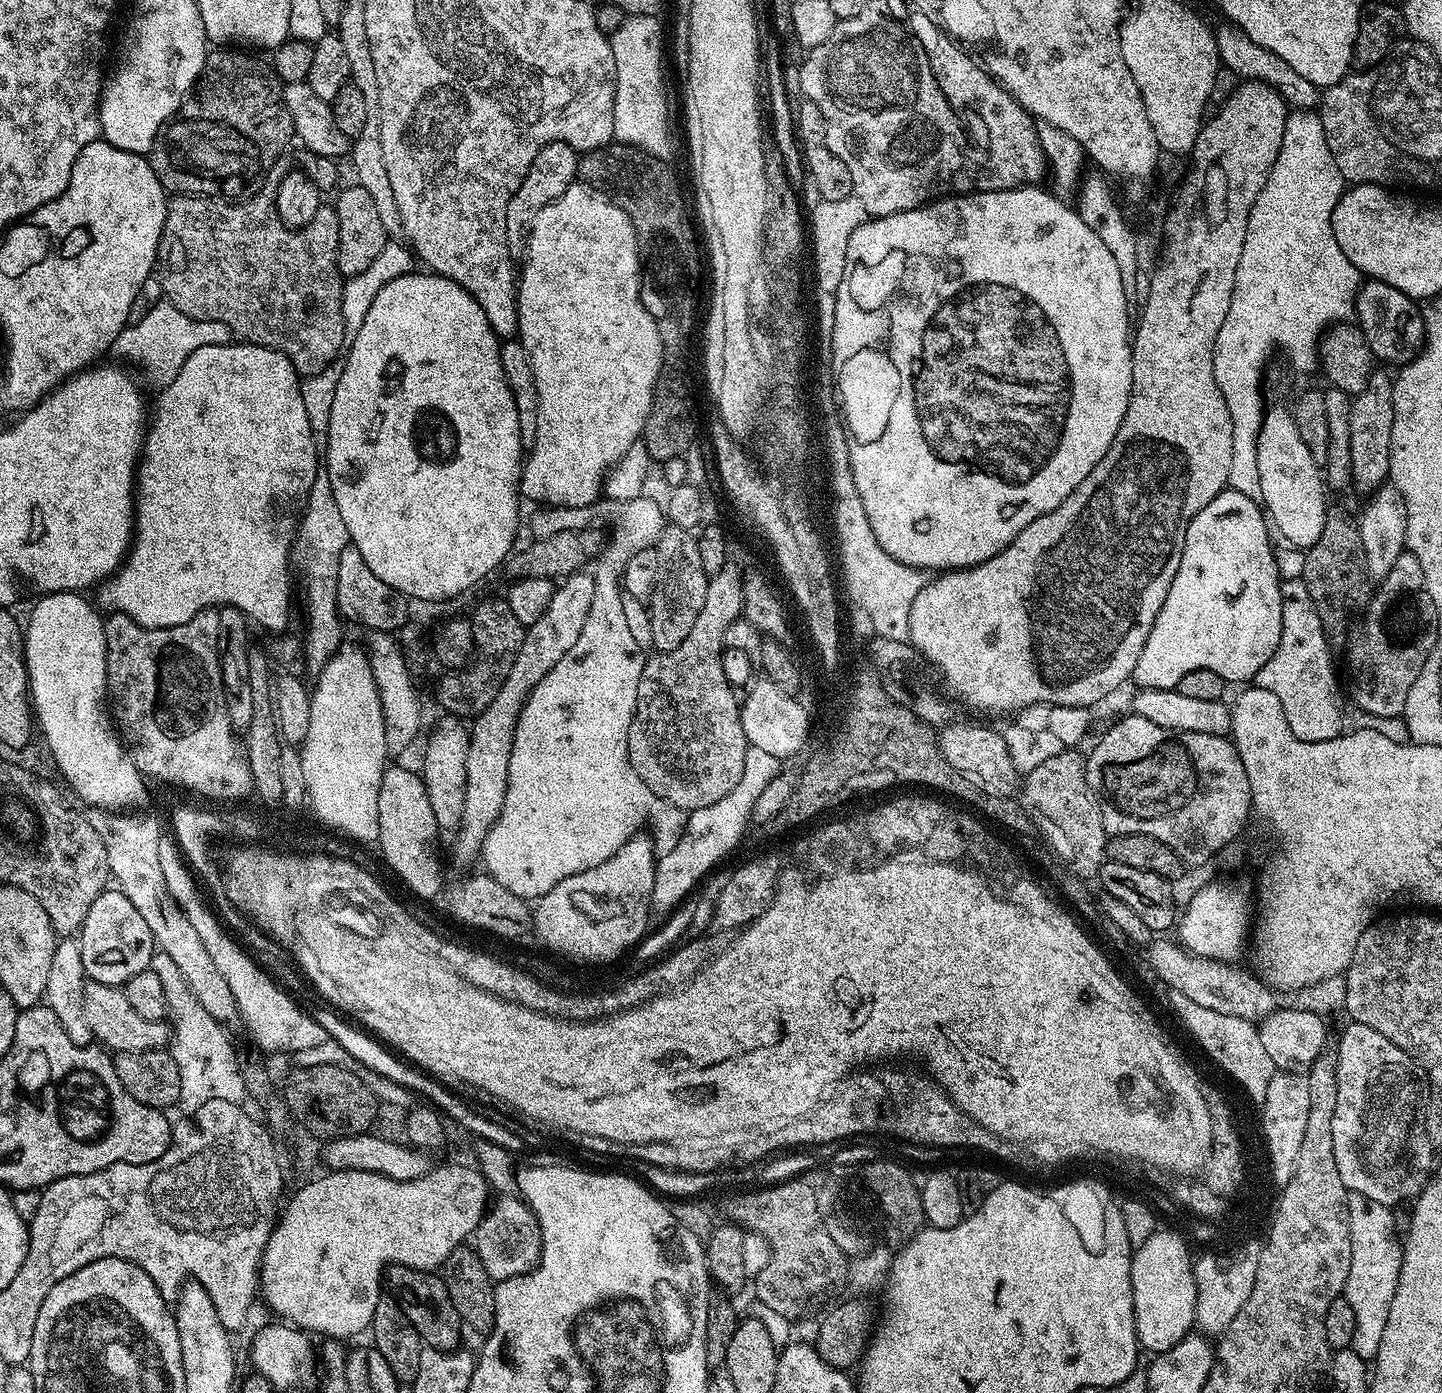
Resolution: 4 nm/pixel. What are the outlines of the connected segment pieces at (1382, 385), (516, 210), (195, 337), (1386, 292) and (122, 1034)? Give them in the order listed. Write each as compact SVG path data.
M1380 370L1373 371L1370 382L1362 394L1352 397L1350 410L1350 466L1352 467L1353 489L1371 494L1384 487L1389 479L1390 434L1394 434L1394 394L1391 375Z
M550 142L538 150L538 158L530 162L530 170L526 170L526 178L522 178L522 186L510 198L510 206L506 206L506 242L509 253L523 253L528 246L528 236L532 233L534 218L542 214L542 210L550 202L554 202L570 185L577 183L580 170L580 156L576 149L566 142Z
M164 298L151 308L146 318L142 318L142 322L129 324L120 331L114 352L133 360L136 364L141 364L145 374L156 383L156 386L163 386L178 378L178 370L186 366L186 358L190 358L194 350L202 350L202 346L229 343L233 336L234 333L221 320L191 320L189 316L182 314L182 310L178 310Z
M1365 279L1356 293L1355 323L1377 361L1403 366L1409 364L1424 346L1424 313L1421 305L1402 290L1394 290L1381 280Z
M88 980L84 986L84 998L86 1022L92 1028L93 1037L109 1053L142 1054L143 1052L159 1052L169 1047L169 1025L164 1020L147 1020L139 1016L134 1011L134 1006L130 1006L130 1000L126 998L123 987Z

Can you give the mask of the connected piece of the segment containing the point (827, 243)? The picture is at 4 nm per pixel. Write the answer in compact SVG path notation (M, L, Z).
M854 195L841 200L820 200L817 205L812 212L812 228L810 224L810 248L816 251L816 304L820 307L821 322L824 326L831 326L838 282L842 282L842 274L846 270L846 246L850 242L850 234L869 219L869 214Z

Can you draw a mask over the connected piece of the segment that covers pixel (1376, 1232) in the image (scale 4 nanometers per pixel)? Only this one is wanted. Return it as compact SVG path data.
M1357 1192L1348 1194L1348 1217L1350 1218L1350 1274L1346 1278L1346 1286L1342 1295L1350 1307L1354 1309L1354 1338L1351 1351L1358 1353L1366 1362L1378 1354L1378 1345L1382 1342L1382 1333L1386 1331L1386 1317L1390 1314L1390 1302L1394 1302L1394 1294L1398 1290L1398 1274L1402 1244L1396 1240L1396 1220L1392 1217L1393 1209L1382 1202L1374 1202Z

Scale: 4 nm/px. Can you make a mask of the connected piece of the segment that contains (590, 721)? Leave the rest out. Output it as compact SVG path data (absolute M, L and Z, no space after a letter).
M641 494L633 500L608 500L605 503L604 516L612 523L613 532L610 532L610 539L606 547L600 553L594 564L594 575L596 585L594 586L594 602L590 606L590 614L586 618L586 626L582 626L582 634L578 634L578 642L570 646L570 654L566 654L561 660L551 668L551 670L530 689L520 717L514 730L514 742L512 743L512 753L510 754L510 770L508 771L508 793L506 802L502 806L502 814L492 823L492 828L486 834L484 839L484 851L482 861L484 860L483 871L489 876L493 876L510 894L518 894L518 898L529 902L535 902L544 896L562 878L570 878L570 874L582 874L602 862L606 862L616 854L616 851L624 845L632 836L637 835L645 827L646 822L640 816L632 816L632 800L618 800L618 790L604 790L604 754L602 754L602 688L606 688L606 656L612 656L612 646L622 646L622 640L628 640L630 633L634 631L634 625L628 621L628 612L624 609L625 593L622 591L622 577L624 574L625 562L638 550L651 548L656 541L660 539L661 532L666 527L665 509L660 504L656 505L648 497L648 494Z

